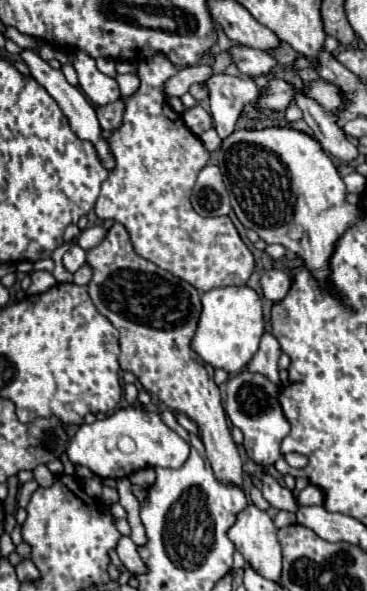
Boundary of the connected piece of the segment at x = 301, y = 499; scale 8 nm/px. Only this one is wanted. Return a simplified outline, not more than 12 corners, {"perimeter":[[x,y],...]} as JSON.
{"perimeter":[[308,485],[298,495],[298,505],[322,505],[322,491]]}

